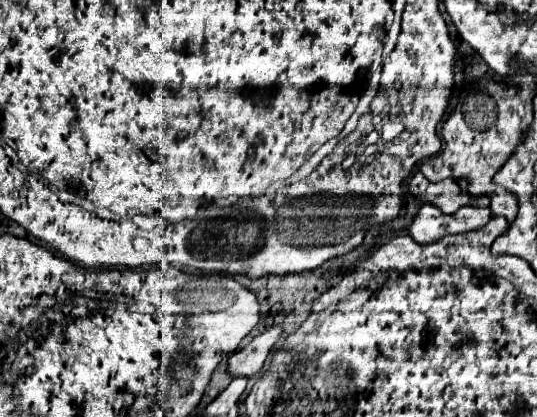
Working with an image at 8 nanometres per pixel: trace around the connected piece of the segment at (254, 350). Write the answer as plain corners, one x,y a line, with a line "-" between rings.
270,327
262,335
254,337
244,349
234,351
228,359
230,373
234,377
240,377
240,375
252,377
252,375
256,375
264,367
264,361
266,361
268,353
272,351
274,343
280,339
280,335
282,335
282,327

